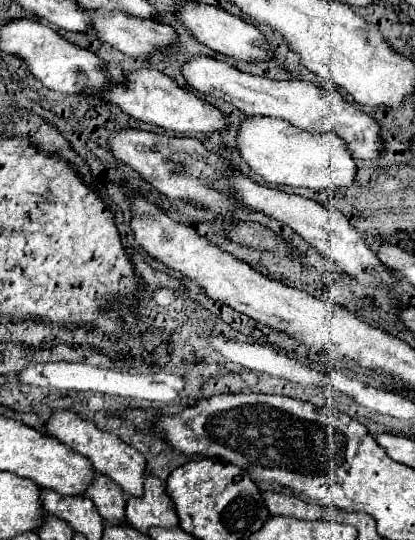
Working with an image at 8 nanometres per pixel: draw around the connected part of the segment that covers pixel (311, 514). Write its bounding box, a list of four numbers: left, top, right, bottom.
[262,490,322,520]

